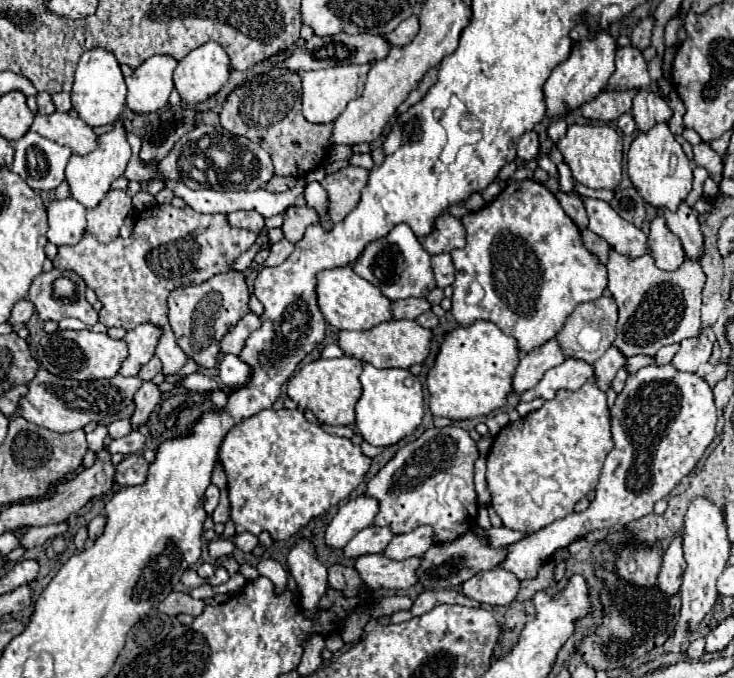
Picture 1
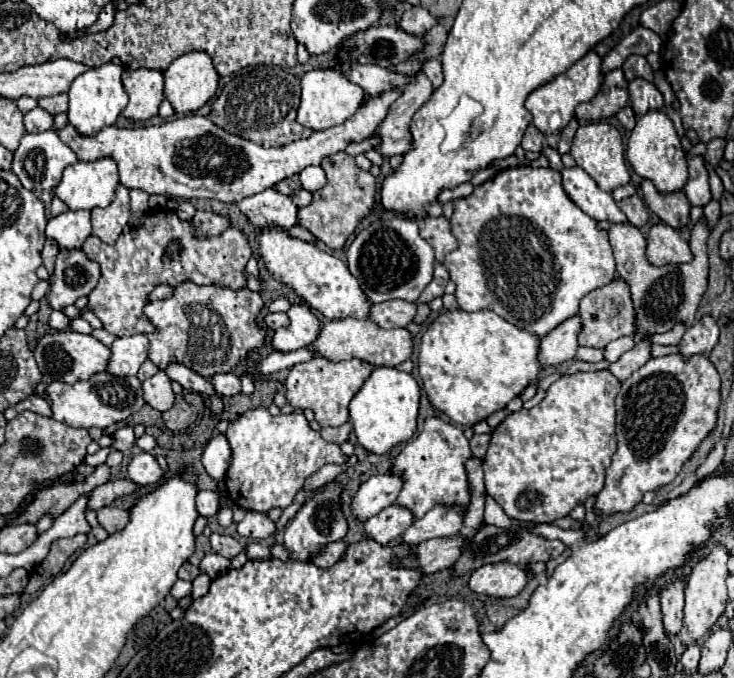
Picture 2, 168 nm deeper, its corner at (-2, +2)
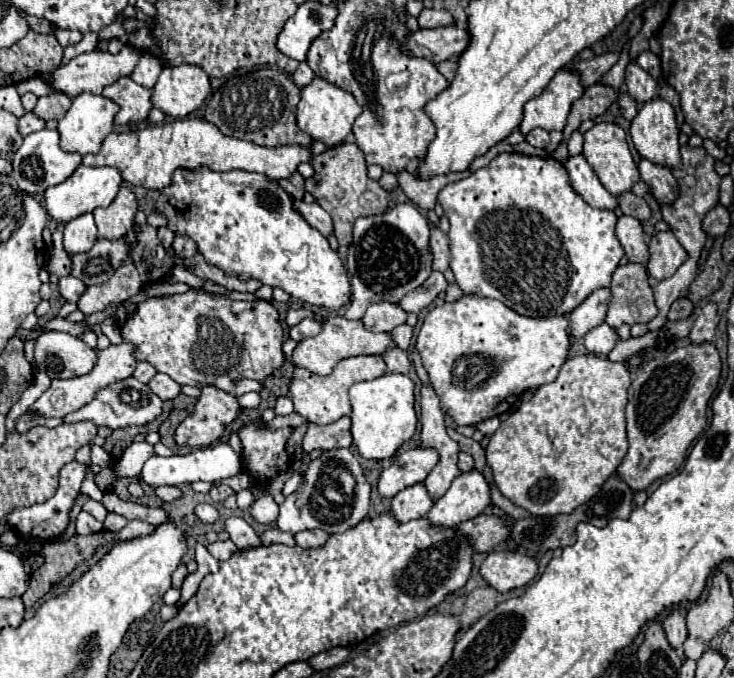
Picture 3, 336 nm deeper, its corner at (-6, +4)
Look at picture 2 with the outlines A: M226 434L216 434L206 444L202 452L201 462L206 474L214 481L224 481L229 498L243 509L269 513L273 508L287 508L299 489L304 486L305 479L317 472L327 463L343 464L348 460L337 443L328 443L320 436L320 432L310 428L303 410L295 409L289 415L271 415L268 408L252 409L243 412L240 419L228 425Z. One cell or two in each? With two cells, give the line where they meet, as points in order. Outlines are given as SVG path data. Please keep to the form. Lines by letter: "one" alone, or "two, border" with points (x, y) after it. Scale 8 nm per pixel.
A: two, border (225, 435), (230, 448), (231, 458), (224, 480)

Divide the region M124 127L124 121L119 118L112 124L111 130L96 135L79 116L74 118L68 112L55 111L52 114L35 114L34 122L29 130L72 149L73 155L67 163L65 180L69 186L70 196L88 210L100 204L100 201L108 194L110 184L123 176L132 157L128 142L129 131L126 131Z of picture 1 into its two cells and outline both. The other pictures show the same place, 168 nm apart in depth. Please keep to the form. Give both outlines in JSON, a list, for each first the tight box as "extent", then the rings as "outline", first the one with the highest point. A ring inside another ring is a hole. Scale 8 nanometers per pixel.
[{"extent":[29,112,97,155],"outline":[[[68,112],[37,113],[29,130],[60,145],[70,147],[73,154],[87,155],[97,144],[97,135],[93,129],[79,116],[74,118]]]},{"extent":[65,118,132,209],"outline":[[[121,118],[112,124],[112,129],[97,135],[97,144],[91,153],[87,155],[73,154],[67,163],[65,180],[68,183],[70,196],[82,203],[84,208],[93,209],[100,204],[108,191],[111,183],[123,176],[124,170],[132,157],[132,151],[128,142],[128,133],[124,128]]]}]

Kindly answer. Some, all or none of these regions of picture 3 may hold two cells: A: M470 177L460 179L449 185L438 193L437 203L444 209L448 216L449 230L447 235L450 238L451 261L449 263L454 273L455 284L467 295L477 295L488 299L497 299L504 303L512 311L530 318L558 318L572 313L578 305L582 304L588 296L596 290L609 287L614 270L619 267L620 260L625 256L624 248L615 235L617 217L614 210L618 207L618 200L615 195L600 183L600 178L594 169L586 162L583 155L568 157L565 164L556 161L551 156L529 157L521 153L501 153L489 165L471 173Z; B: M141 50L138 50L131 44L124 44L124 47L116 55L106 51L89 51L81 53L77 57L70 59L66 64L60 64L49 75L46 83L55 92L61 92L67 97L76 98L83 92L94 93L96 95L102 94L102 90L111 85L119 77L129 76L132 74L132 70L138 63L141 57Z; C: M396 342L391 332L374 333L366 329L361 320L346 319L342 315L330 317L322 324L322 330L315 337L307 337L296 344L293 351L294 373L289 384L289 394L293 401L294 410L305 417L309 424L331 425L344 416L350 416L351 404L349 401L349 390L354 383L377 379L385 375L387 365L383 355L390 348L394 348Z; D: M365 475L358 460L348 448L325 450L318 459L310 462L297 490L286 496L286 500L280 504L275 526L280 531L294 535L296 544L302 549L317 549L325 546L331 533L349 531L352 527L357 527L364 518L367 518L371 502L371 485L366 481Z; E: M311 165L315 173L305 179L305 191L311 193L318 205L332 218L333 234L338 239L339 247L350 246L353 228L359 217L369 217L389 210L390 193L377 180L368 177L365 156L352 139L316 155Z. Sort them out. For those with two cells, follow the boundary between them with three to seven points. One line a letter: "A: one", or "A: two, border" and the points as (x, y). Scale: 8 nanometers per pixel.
A: two, border (564, 164), (563, 167), (567, 172), (569, 184), (591, 206), (612, 211)
B: one
C: two, border (382, 356), (348, 356), (342, 358), (328, 374), (324, 375), (302, 366), (295, 366)
D: two, border (330, 533), (321, 529), (307, 529), (300, 530), (294, 535)
E: one

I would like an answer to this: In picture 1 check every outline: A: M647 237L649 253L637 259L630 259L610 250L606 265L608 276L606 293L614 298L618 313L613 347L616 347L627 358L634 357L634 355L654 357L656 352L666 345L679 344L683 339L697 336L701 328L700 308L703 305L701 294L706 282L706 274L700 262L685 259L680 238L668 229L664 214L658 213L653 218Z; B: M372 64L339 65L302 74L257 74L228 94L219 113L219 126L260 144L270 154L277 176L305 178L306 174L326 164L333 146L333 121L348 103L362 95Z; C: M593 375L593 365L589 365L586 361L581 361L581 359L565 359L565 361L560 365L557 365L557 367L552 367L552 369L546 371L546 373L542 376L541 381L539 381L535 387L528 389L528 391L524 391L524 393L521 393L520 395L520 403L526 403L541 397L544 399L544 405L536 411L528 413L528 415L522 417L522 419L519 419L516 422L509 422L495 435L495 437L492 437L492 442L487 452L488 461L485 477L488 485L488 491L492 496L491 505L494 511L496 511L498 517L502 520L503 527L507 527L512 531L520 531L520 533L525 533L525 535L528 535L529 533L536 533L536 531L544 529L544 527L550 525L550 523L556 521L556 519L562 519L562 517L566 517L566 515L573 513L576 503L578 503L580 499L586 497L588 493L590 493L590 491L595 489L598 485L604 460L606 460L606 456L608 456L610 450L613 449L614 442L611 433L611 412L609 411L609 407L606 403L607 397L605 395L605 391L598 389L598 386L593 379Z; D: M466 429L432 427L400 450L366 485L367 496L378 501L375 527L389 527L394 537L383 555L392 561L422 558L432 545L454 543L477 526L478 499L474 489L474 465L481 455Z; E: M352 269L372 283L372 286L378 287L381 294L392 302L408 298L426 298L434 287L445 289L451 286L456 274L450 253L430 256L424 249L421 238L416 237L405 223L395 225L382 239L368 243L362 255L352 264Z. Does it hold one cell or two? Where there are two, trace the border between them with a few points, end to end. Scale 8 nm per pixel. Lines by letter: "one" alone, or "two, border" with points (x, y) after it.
A: two, border (649, 251), (653, 261), (661, 269), (668, 271), (674, 270), (685, 259)
B: two, border (301, 74), (302, 114), (310, 122), (332, 123)
C: two, border (592, 379), (584, 382), (576, 390), (561, 389), (551, 399), (544, 401)
D: two, border (394, 535), (408, 532), (416, 526), (426, 524), (432, 530), (431, 538), (433, 544)
E: two, border (431, 256), (430, 266), (437, 286)

